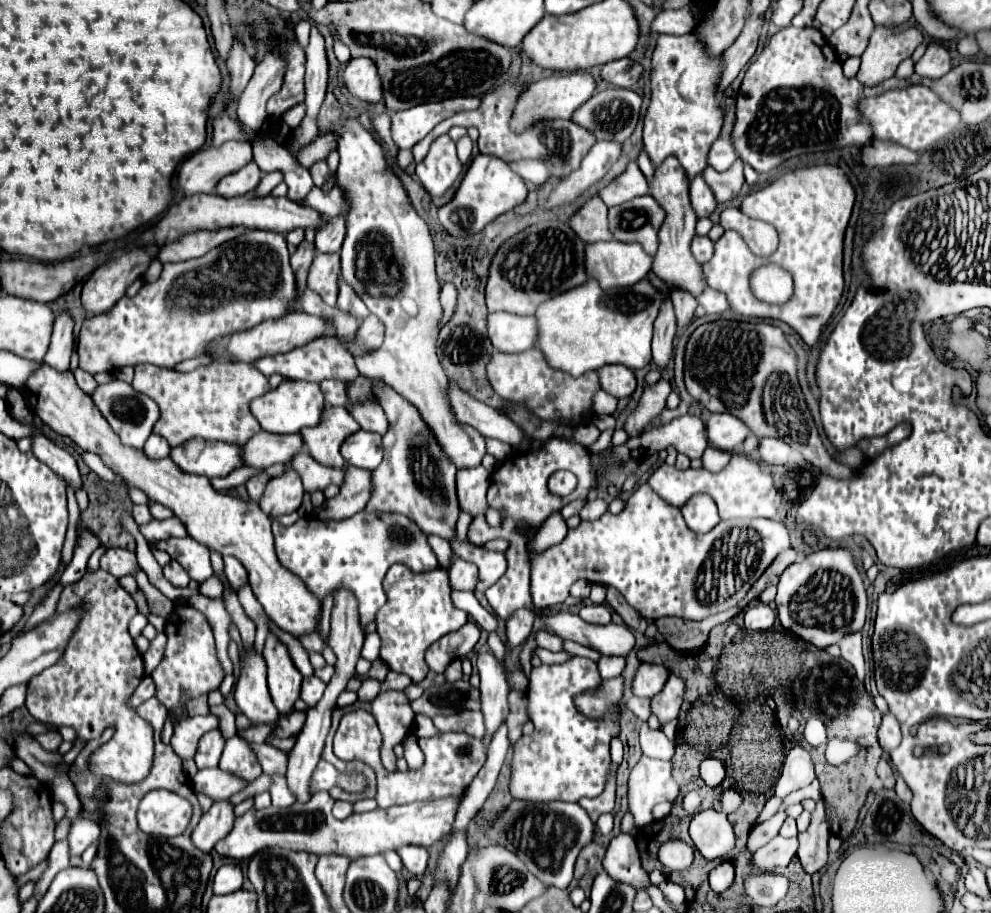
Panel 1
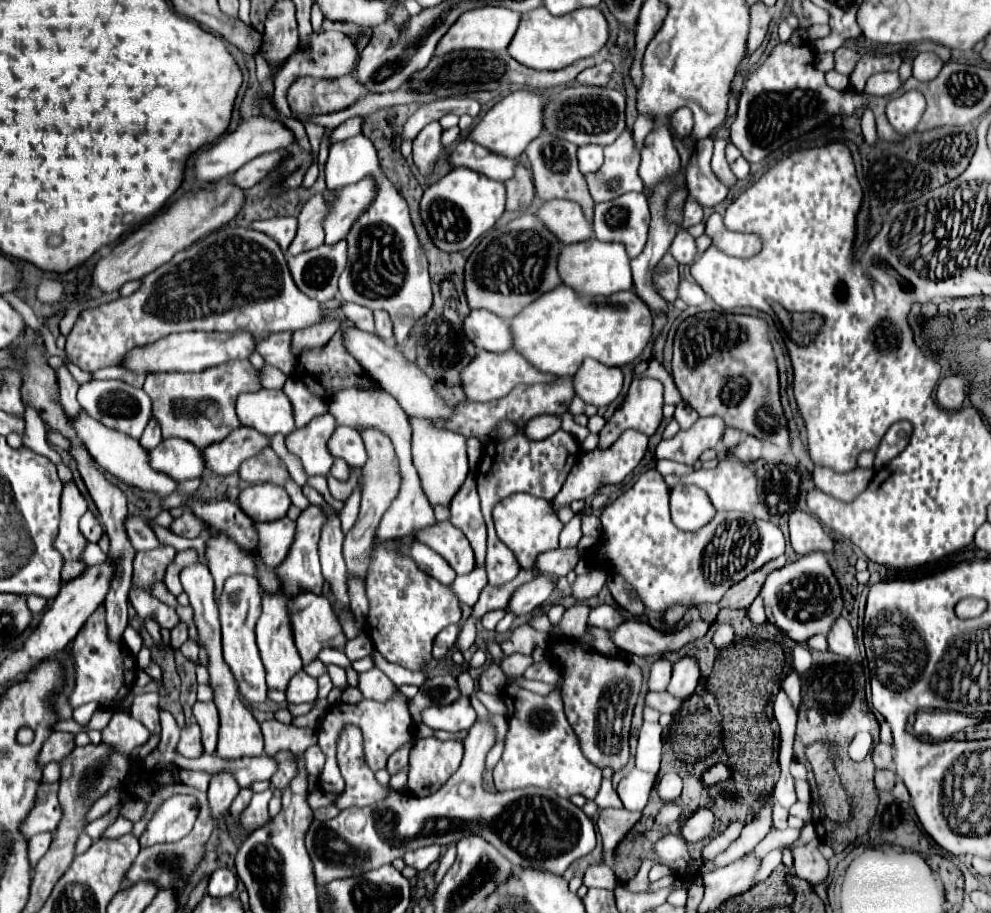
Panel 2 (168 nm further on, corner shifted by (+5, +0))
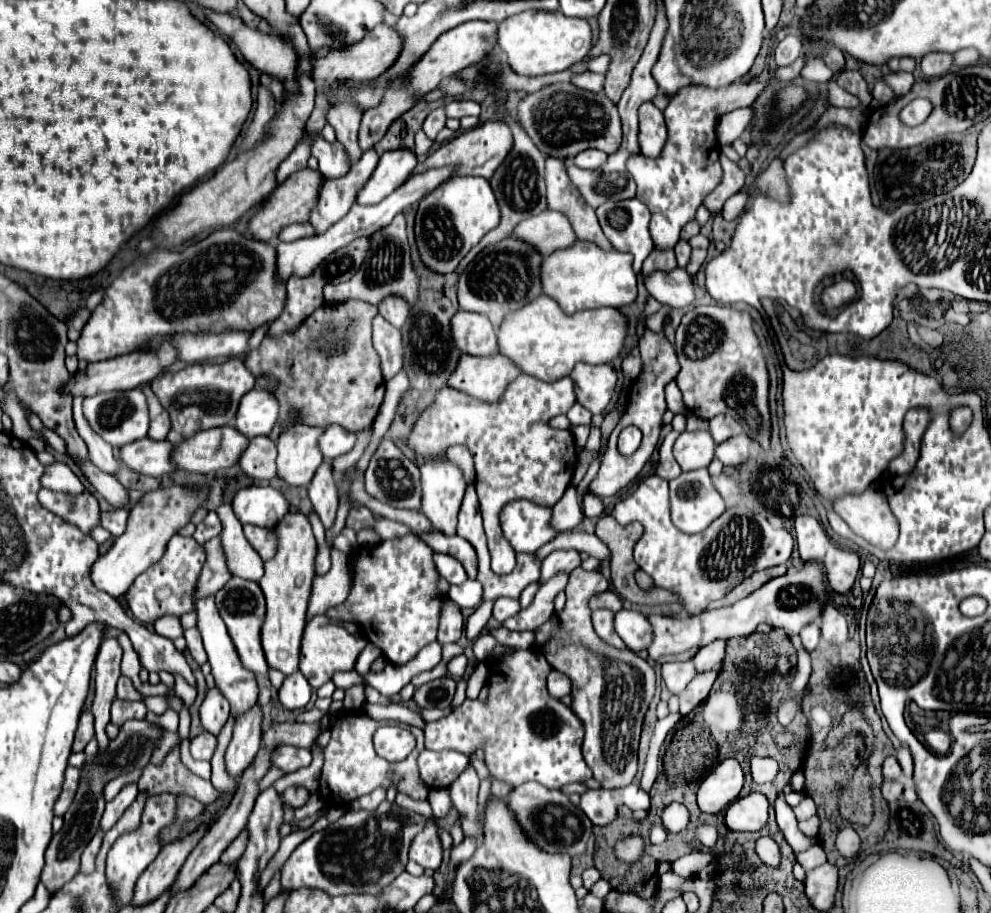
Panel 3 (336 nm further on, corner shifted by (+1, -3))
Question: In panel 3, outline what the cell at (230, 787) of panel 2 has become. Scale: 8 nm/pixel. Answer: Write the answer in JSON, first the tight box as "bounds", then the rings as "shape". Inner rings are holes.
{"bounds":[225,704,263,778],"shape":[[[255,704],[255,710],[249,710],[235,722],[233,738],[229,742],[229,748],[225,752],[225,764],[227,772],[233,778],[241,778],[245,768],[253,762],[259,746],[261,746],[261,720],[263,712],[259,704]]]}

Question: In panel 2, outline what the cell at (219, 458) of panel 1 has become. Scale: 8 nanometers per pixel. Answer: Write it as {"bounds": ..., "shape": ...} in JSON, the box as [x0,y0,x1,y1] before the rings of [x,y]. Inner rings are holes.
{"bounds":[149,439,205,481],"shape":[[[163,439],[159,447],[149,451],[151,467],[177,481],[197,479],[205,471],[205,459],[201,449],[185,439]]]}

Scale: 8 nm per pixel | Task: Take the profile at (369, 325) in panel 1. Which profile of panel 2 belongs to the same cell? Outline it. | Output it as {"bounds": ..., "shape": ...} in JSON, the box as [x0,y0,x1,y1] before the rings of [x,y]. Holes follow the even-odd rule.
{"bounds":[375,311,393,341],"shape":[[[375,311],[375,333],[379,339],[389,341],[393,337],[393,329],[391,329],[391,319],[385,311]]]}

